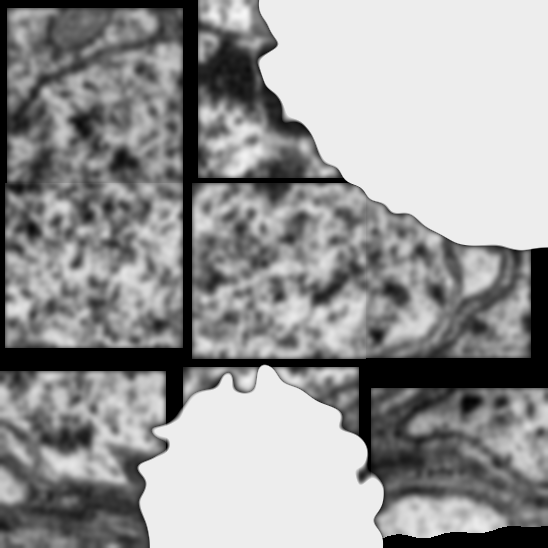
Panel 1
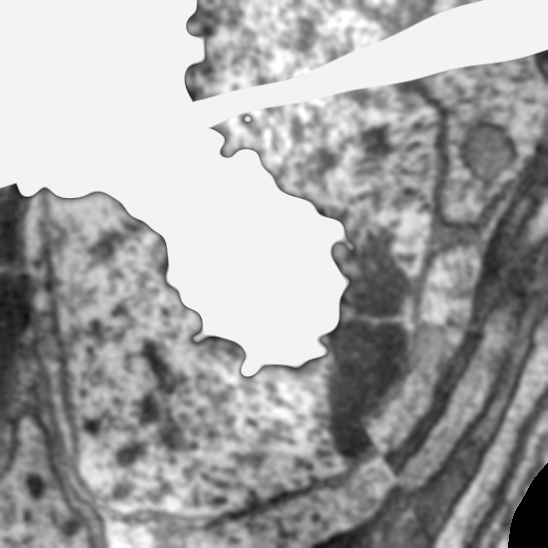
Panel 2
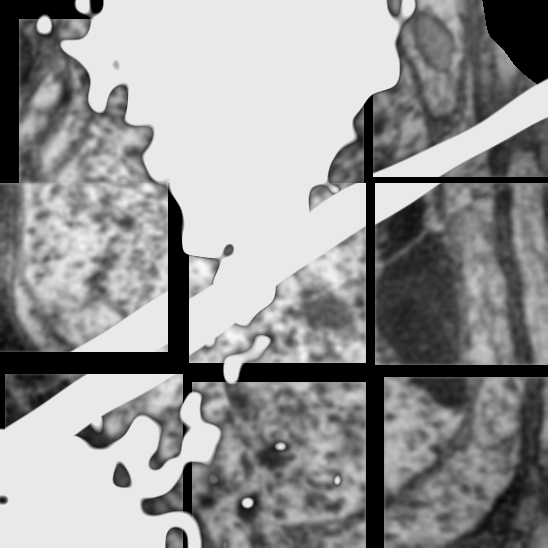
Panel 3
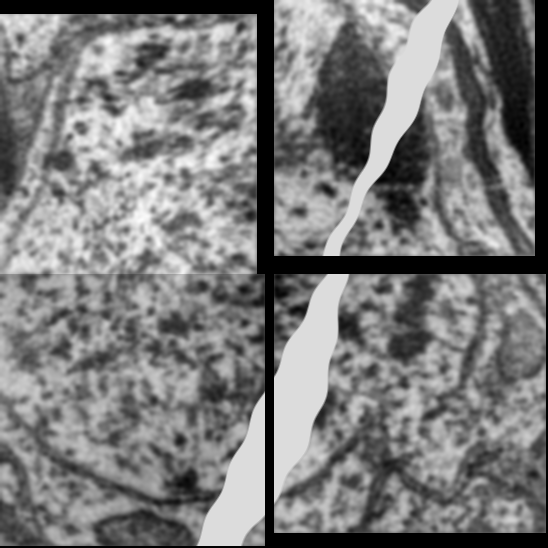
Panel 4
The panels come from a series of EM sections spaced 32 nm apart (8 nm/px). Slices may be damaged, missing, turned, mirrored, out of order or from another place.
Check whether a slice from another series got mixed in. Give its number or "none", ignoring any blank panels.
none

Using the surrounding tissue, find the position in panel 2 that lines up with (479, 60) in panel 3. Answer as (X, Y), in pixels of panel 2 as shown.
(529, 190)

